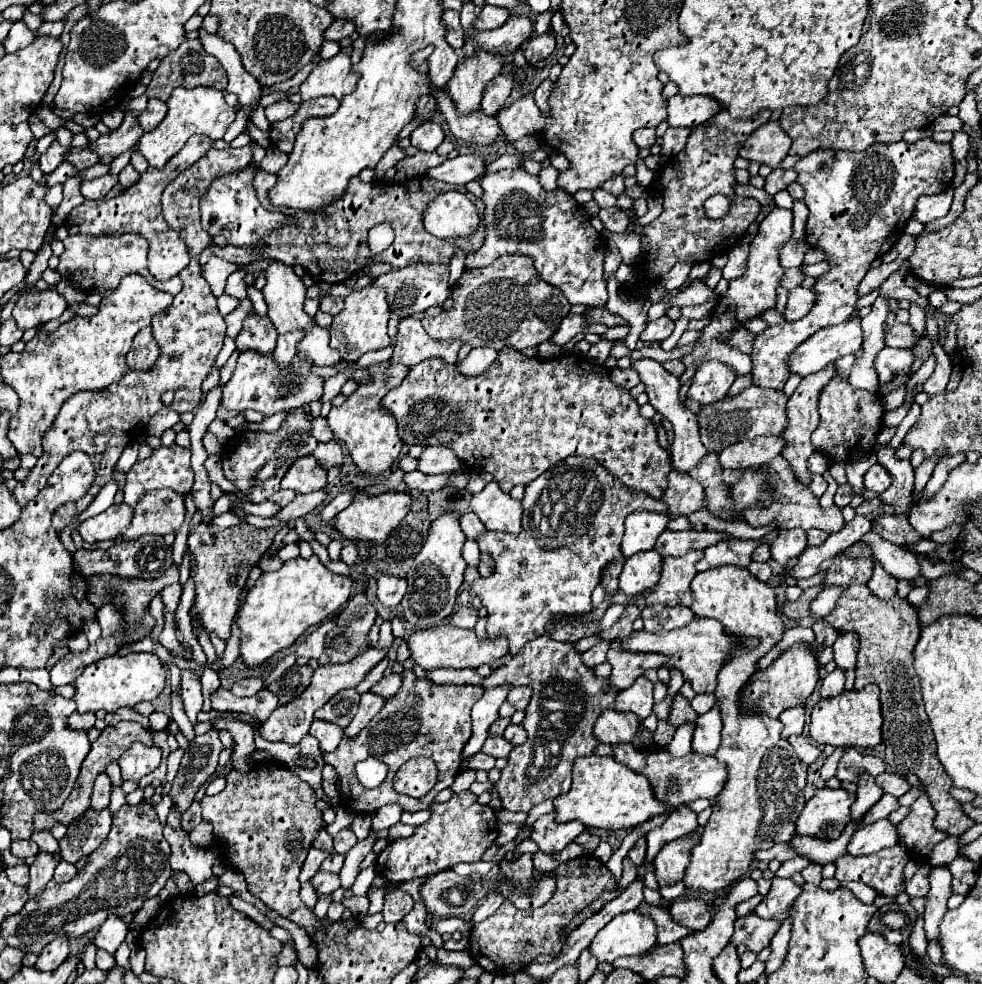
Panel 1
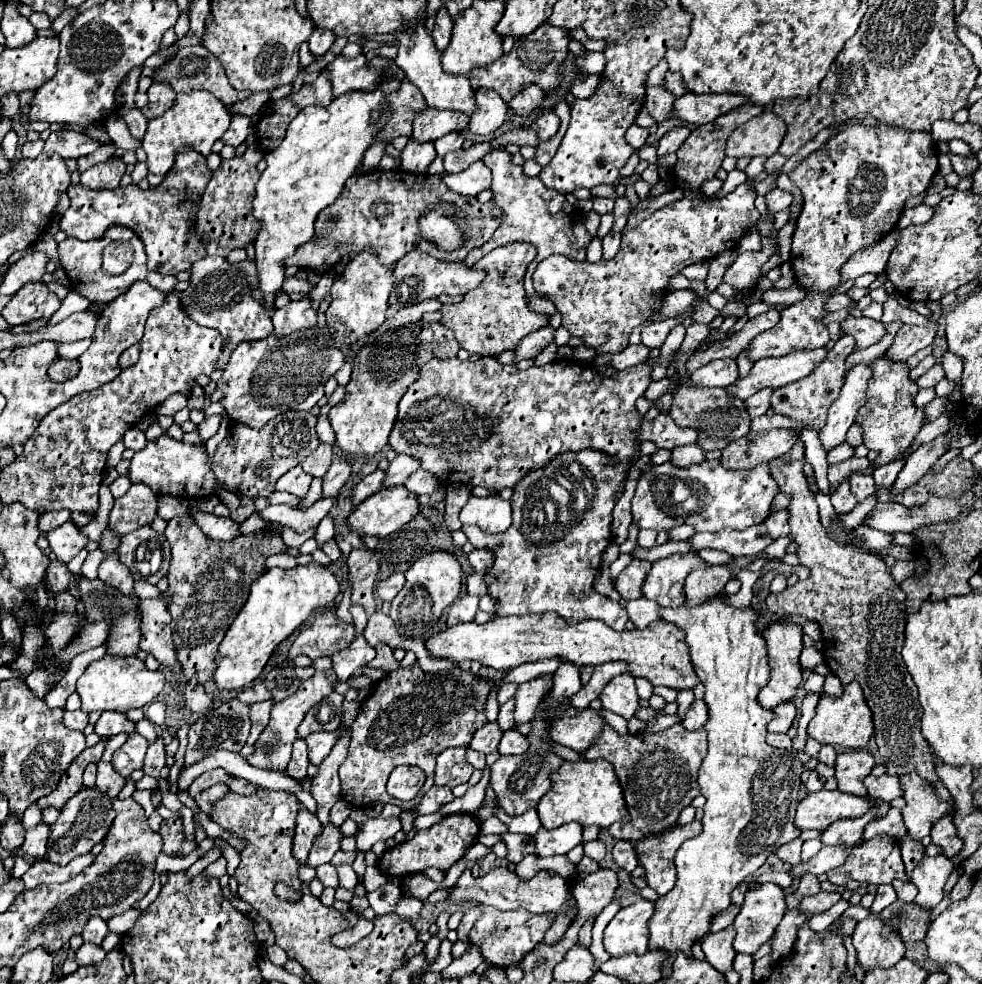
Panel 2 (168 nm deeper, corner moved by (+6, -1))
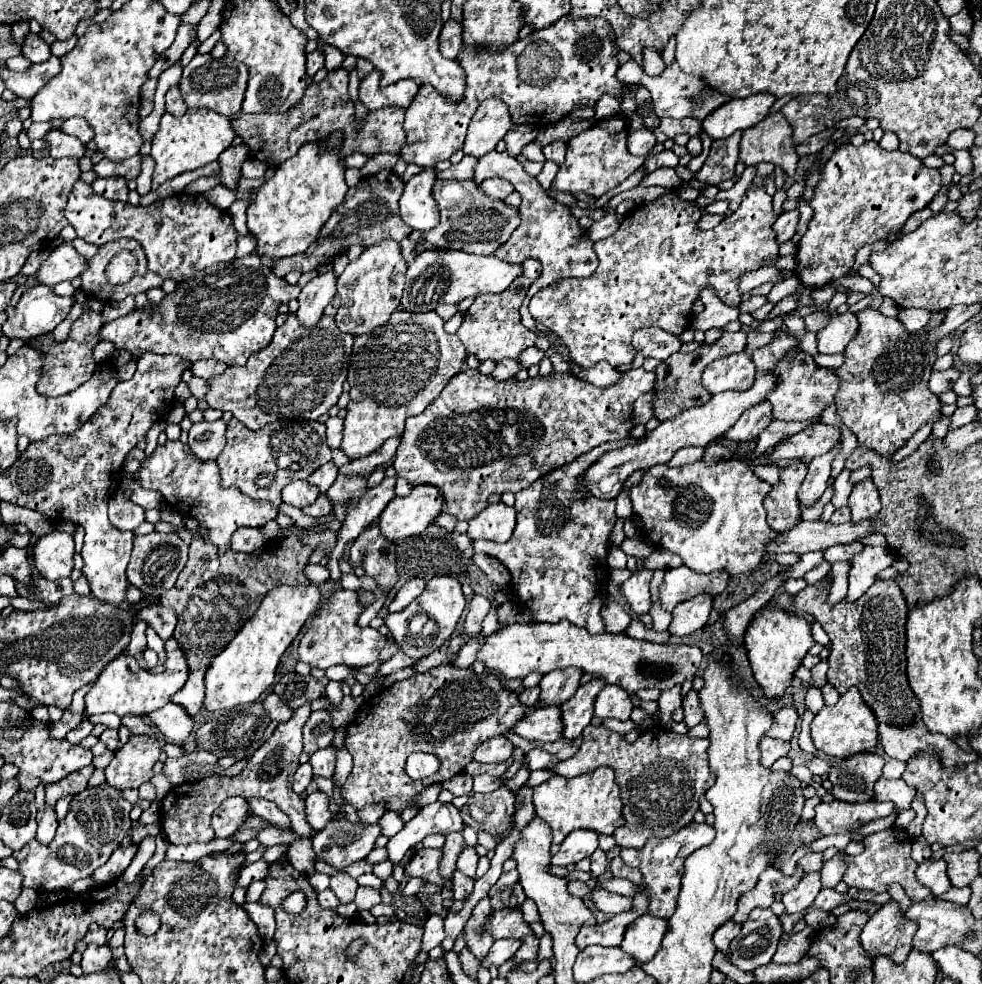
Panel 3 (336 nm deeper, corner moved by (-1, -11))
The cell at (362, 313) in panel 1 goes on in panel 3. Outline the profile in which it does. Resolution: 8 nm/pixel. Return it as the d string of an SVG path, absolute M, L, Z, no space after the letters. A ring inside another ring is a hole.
M384 240L376 246L366 248L356 260L352 260L344 274L338 278L338 294L340 294L340 308L334 316L340 330L360 336L370 334L378 326L384 326L390 320L390 314L398 308L400 296L404 290L406 262L400 254L400 246L394 240Z

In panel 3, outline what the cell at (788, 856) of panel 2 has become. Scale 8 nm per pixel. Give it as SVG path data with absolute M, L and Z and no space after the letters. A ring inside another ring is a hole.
M806 854L798 860L798 866L804 870L804 872L814 872L814 870L820 870L822 868L822 854Z

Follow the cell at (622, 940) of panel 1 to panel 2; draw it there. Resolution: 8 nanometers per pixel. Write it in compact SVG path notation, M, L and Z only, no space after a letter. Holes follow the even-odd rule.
M639 900L621 908L605 928L605 950L609 956L621 956L625 952L647 952L649 928L647 920L655 912L655 904Z

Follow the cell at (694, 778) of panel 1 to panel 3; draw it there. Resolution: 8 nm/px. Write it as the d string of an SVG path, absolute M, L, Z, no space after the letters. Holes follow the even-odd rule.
M590 724L582 732L580 750L570 760L550 768L564 778L594 772L596 766L614 768L626 818L626 824L614 832L616 844L620 848L642 848L646 840L668 838L692 822L694 812L700 808L700 796L714 784L708 768L708 746L706 738L688 738L672 730L646 732L634 744L628 744L624 736Z

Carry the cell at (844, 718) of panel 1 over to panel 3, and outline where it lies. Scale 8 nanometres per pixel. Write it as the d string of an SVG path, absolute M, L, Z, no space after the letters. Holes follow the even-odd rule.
M850 688L846 694L840 696L840 700L834 706L824 706L810 724L810 734L814 740L814 746L830 756L836 758L848 758L860 752L872 752L878 744L878 722L874 712L866 706L862 700L858 688Z

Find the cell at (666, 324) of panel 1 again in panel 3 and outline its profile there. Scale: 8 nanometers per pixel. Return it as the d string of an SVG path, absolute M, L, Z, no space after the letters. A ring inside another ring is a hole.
M642 328L634 334L634 340L632 340L634 348L638 352L642 352L646 358L652 356L656 360L666 360L670 358L672 354L676 354L682 346L680 342L680 336L676 334L666 334L666 330L662 328Z

